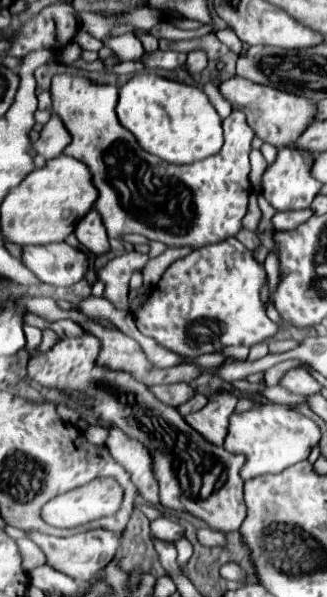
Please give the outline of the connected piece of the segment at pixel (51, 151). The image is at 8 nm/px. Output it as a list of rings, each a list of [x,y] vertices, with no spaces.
[[[52,113],[50,121],[44,125],[40,139],[34,143],[34,149],[42,157],[58,157],[62,149],[70,143],[70,133],[60,121],[56,113]]]

